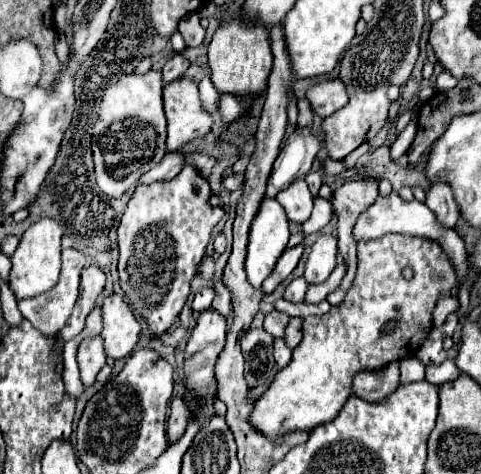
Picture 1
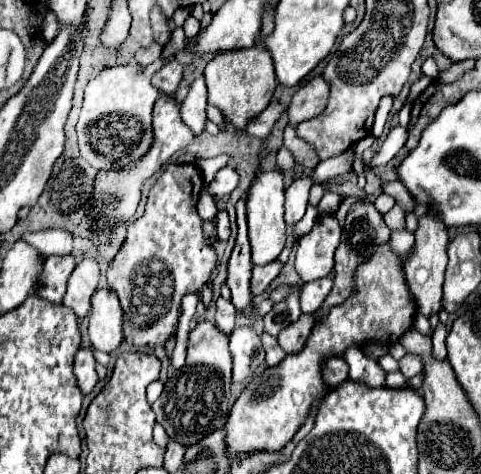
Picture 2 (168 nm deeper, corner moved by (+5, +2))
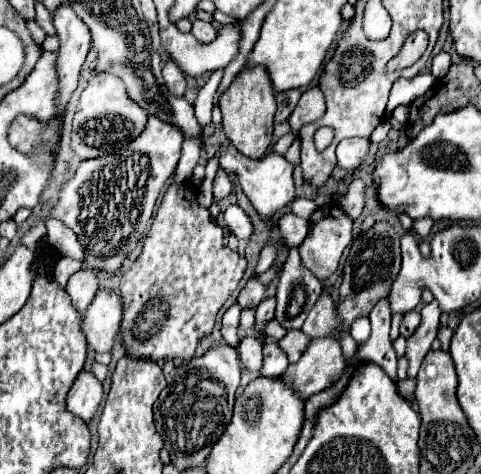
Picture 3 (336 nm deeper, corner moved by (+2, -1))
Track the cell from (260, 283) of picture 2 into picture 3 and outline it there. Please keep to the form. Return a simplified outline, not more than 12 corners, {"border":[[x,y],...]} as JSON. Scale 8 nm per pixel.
{"border":[[257,274],[247,280],[237,304],[257,308],[265,298],[265,284]]}

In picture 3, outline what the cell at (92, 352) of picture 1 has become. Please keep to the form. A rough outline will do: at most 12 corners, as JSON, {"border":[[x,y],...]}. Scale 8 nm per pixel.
{"border":[[81,370],[67,410],[89,422],[103,398],[101,382]]}

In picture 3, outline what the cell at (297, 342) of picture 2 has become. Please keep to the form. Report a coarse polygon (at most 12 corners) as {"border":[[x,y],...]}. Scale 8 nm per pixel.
{"border":[[289,330],[279,340],[281,350],[295,362],[303,356],[311,338],[301,330]]}

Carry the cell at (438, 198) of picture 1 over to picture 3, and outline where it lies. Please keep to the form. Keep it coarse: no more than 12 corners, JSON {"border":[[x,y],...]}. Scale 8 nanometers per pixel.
{"border":[[439,304],[421,310],[421,326],[407,338],[409,378],[417,376],[423,356],[437,336]]}

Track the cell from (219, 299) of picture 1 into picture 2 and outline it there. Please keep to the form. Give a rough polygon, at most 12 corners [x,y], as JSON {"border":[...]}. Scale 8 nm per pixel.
{"border":[[224,297],[216,301],[216,327],[230,335],[236,317]]}

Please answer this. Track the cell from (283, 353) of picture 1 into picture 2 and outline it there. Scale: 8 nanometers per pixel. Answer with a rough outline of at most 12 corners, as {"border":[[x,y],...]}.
{"border":[[264,333],[266,365],[278,365],[286,357],[276,337]]}

